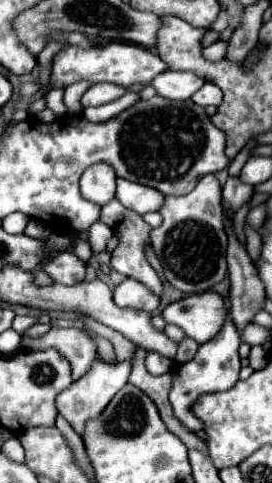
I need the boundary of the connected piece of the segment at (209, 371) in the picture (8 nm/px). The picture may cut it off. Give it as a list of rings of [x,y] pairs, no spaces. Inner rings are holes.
[[[227,312],[227,318],[225,318],[225,324],[221,328],[221,332],[201,344],[199,352],[195,354],[193,360],[185,362],[185,364],[179,364],[175,370],[173,370],[173,388],[171,388],[171,394],[169,394],[169,402],[173,406],[173,412],[175,416],[181,420],[181,424],[185,424],[185,428],[189,428],[191,432],[199,432],[203,428],[203,424],[189,412],[191,404],[201,396],[201,394],[207,394],[207,392],[219,392],[219,390],[229,390],[231,386],[235,386],[235,382],[239,380],[239,370],[241,370],[241,364],[239,364],[239,332],[233,324],[233,318],[231,318],[231,312]]]

